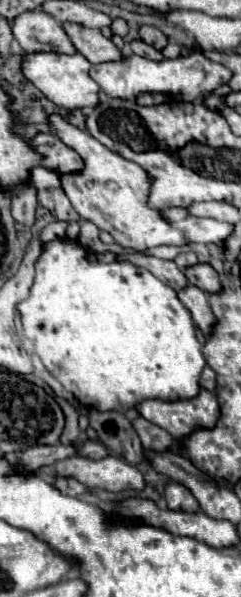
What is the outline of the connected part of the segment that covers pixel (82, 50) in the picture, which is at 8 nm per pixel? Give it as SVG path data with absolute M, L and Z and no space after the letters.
M71 22L61 24L63 30L67 32L69 40L77 48L79 54L83 54L91 64L99 62L111 62L111 60L121 60L123 54L117 50L117 46L101 34L101 30L91 30L85 26L77 26Z

